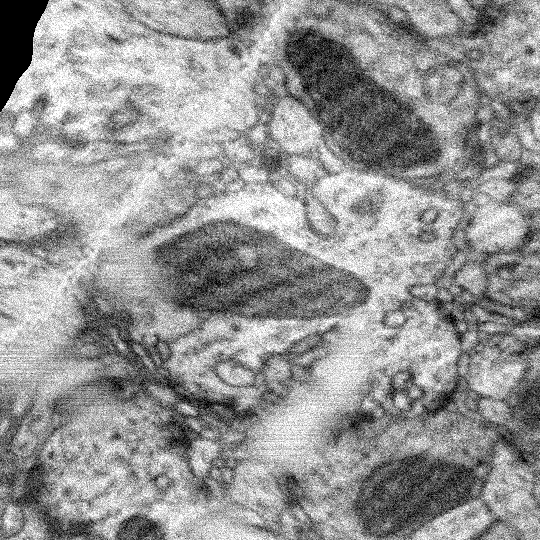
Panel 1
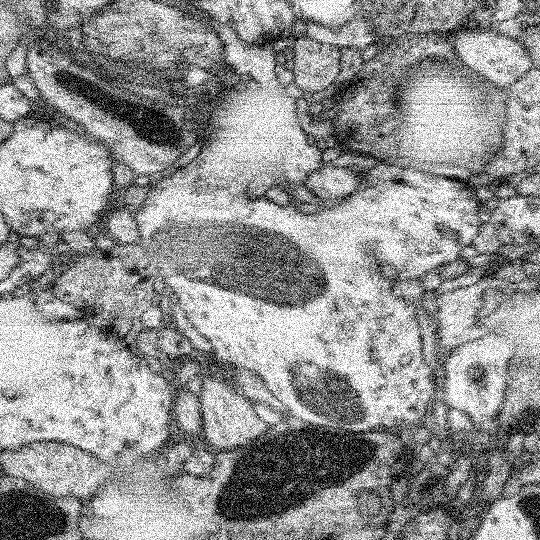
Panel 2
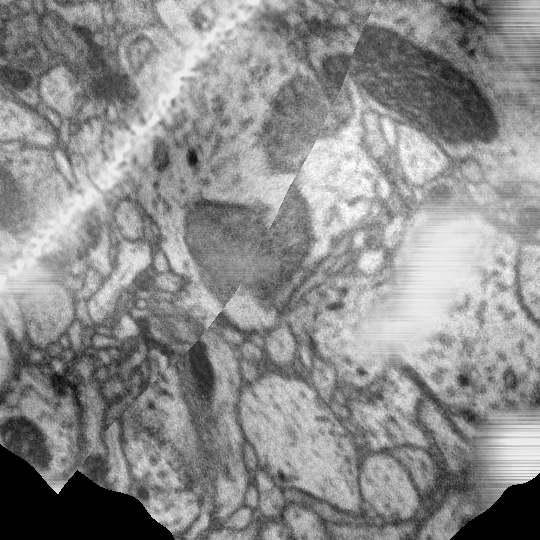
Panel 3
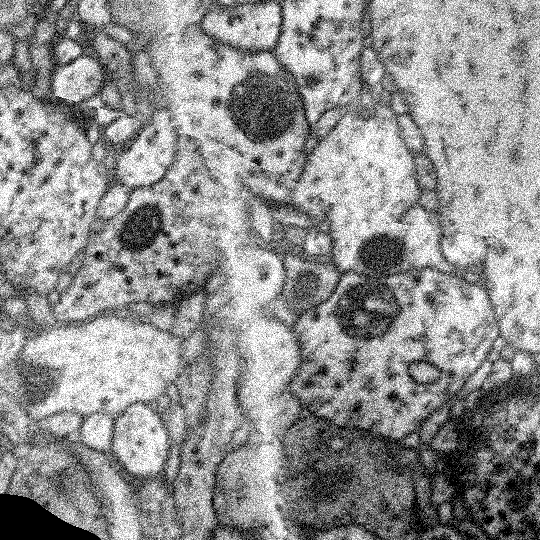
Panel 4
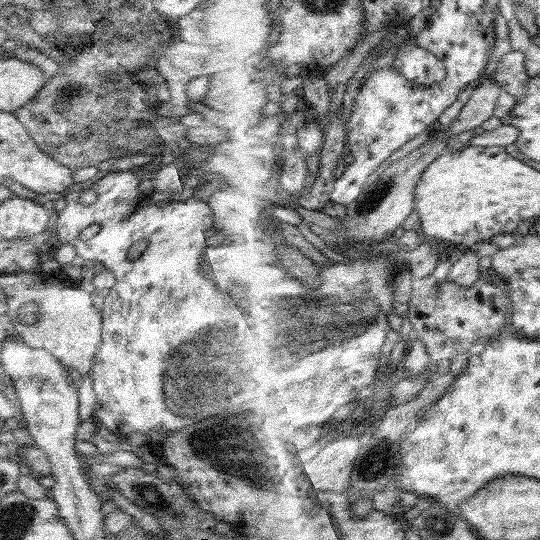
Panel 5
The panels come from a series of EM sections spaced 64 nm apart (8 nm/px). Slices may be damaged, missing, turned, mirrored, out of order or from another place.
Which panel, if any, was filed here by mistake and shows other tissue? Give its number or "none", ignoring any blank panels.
4

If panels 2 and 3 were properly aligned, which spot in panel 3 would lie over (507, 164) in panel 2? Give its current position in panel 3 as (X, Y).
(30, 125)

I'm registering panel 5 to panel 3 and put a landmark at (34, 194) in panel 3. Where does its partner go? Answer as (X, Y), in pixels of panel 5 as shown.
(92, 129)

